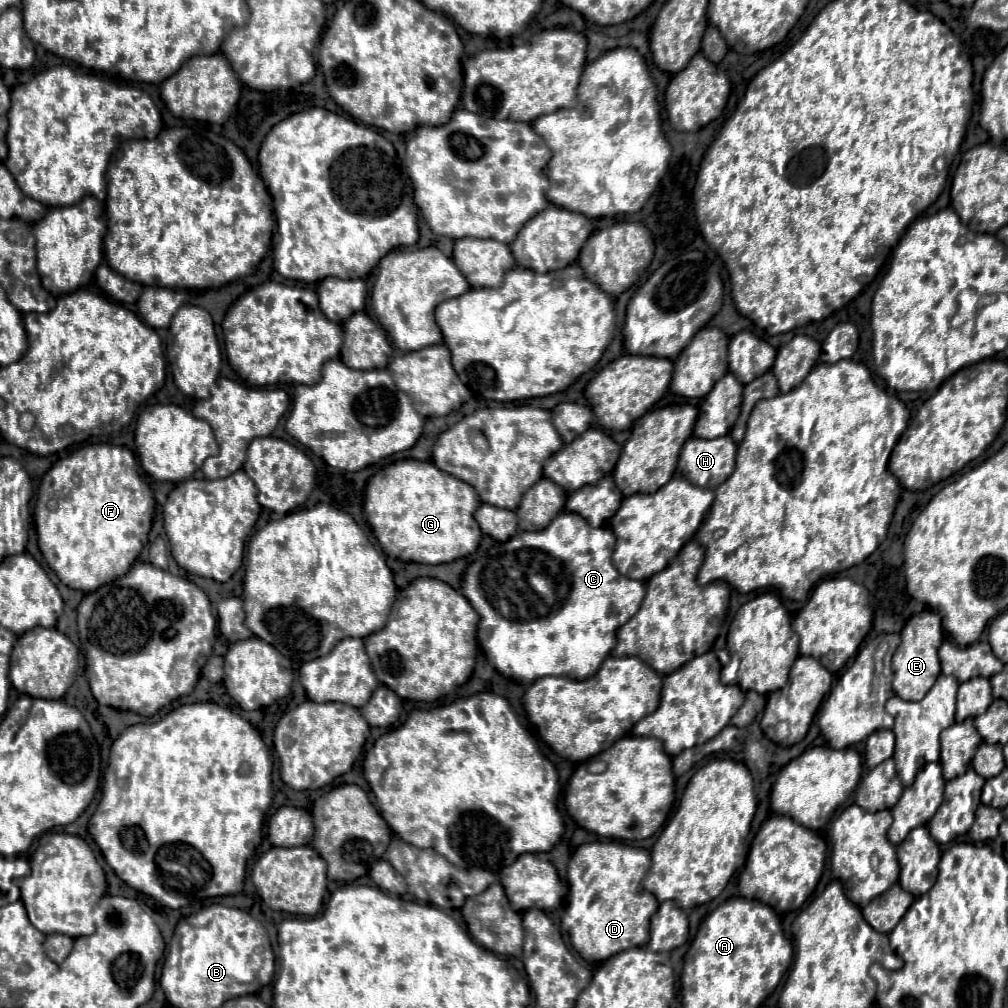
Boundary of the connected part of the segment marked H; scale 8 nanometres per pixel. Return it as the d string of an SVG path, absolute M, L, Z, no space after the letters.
M729 435L717 439L687 439L679 455L679 471L697 487L719 487L735 467L737 445Z

